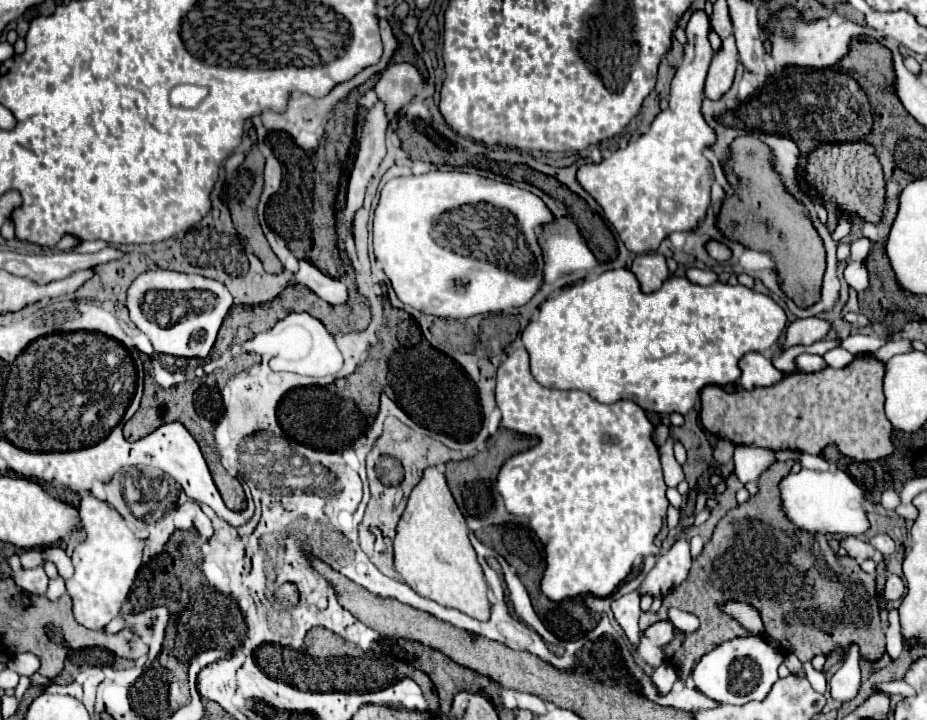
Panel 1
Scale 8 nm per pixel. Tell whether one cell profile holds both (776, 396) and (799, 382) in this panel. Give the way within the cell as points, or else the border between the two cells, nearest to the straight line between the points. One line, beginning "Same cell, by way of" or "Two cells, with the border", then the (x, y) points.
Same cell, by way of (788, 384)

